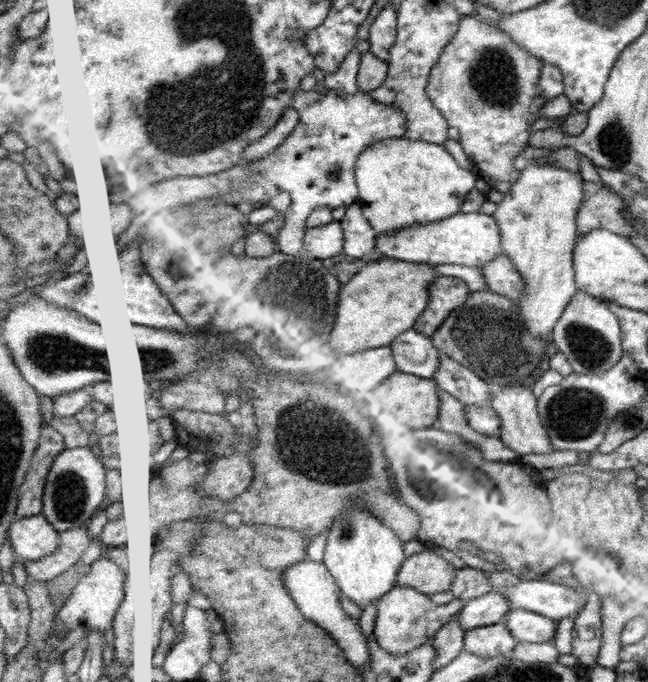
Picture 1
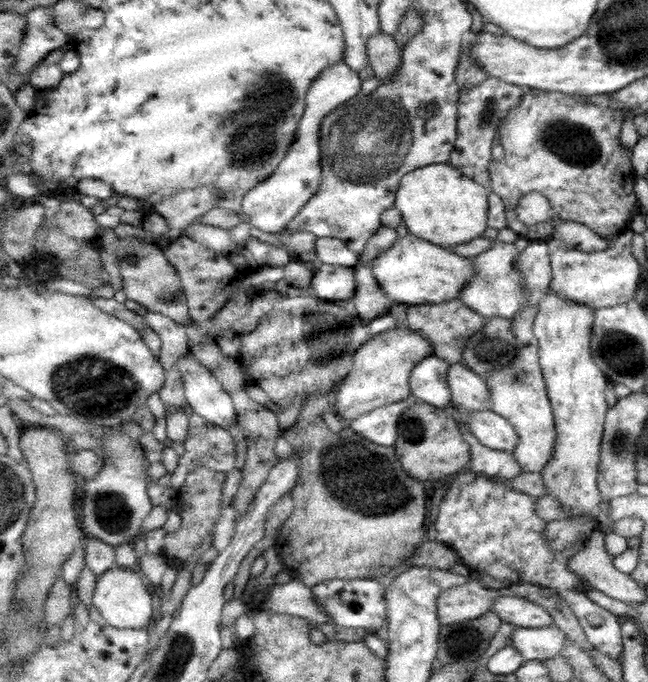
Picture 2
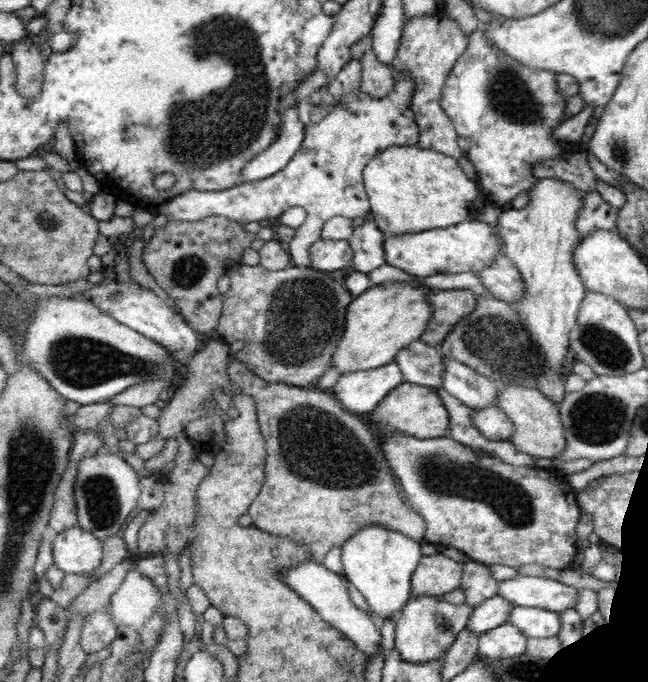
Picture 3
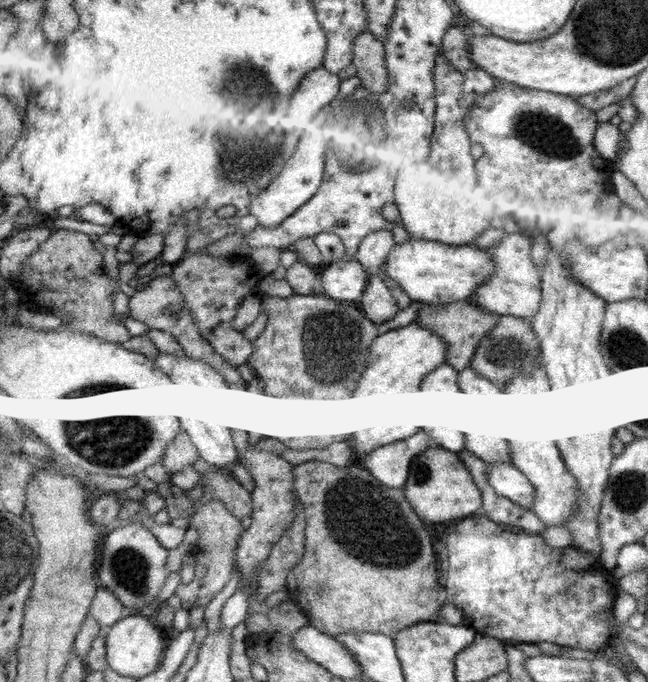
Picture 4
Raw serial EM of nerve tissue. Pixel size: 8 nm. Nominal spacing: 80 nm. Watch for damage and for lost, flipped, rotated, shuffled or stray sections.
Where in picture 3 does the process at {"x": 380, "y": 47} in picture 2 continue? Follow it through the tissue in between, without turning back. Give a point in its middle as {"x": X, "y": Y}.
{"x": 379, "y": 80}

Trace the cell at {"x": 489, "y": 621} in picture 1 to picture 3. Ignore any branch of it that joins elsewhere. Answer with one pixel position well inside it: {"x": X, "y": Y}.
{"x": 495, "y": 612}

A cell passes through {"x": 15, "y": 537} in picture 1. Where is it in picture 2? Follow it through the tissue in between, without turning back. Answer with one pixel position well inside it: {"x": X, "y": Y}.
{"x": 126, "y": 603}

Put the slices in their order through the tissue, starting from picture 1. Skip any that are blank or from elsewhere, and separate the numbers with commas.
1, 3, 4, 2

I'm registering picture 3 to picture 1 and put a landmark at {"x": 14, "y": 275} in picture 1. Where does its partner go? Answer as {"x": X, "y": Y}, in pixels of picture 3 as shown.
{"x": 48, "y": 284}

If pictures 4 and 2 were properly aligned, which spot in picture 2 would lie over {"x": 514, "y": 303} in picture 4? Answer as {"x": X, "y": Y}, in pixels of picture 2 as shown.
{"x": 512, "y": 308}

